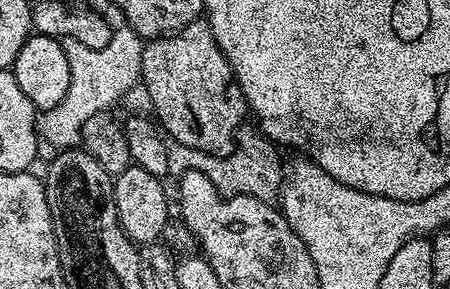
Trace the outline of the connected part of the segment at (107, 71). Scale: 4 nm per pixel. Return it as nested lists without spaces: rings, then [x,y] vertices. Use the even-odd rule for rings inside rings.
[[[130,25],[114,29],[105,49],[92,49],[67,37],[60,40],[70,70],[70,84],[65,97],[51,107],[57,115],[81,115],[81,123],[85,125],[88,118],[106,112],[113,103],[120,102],[128,89],[140,82],[145,43]]]

